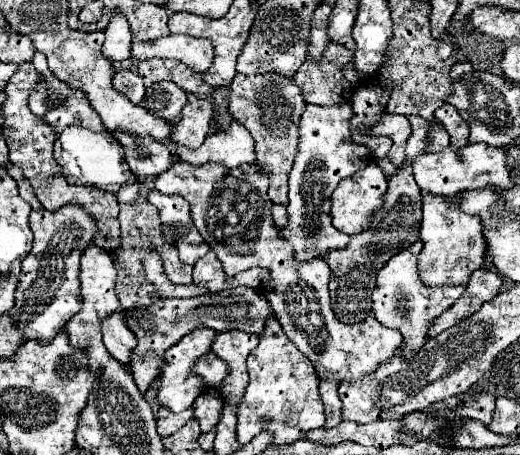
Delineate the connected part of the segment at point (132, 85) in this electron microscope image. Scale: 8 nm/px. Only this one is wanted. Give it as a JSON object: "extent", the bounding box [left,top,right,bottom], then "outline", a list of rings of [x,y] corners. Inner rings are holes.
{"extent":[112,68,144,104],"outline":[[[126,68],[116,70],[114,74],[114,82],[112,82],[114,90],[118,90],[120,94],[128,96],[128,100],[132,104],[140,104],[144,98],[144,82],[142,78],[138,78],[136,72],[130,72]]]}

